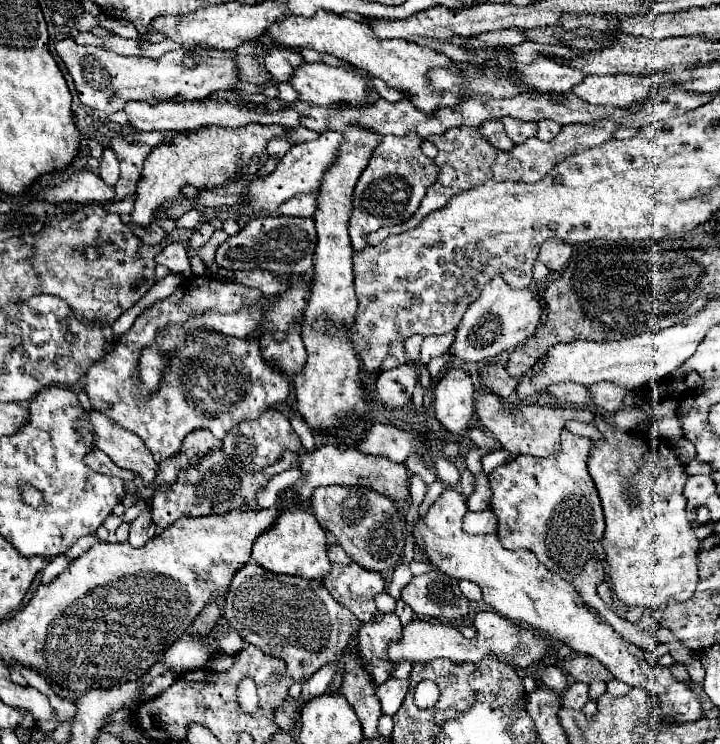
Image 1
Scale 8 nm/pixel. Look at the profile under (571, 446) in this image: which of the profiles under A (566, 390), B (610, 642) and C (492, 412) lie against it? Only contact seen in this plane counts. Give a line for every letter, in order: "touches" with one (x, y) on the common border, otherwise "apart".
A: apart
B: touches (574, 590)
C: touches (543, 456)

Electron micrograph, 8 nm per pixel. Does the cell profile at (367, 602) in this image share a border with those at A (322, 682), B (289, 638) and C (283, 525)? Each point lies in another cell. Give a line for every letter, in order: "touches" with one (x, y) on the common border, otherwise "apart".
A: apart
B: touches (339, 602)
C: touches (329, 563)

